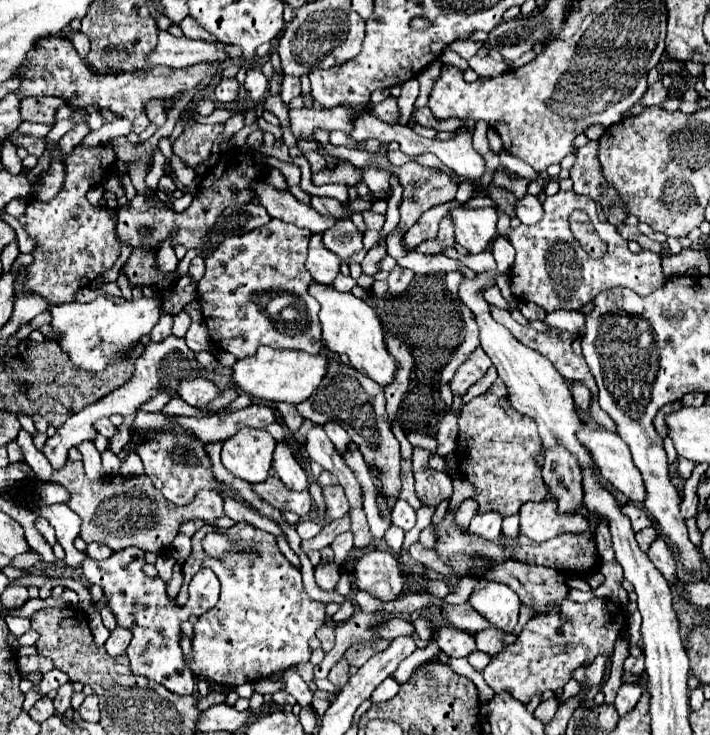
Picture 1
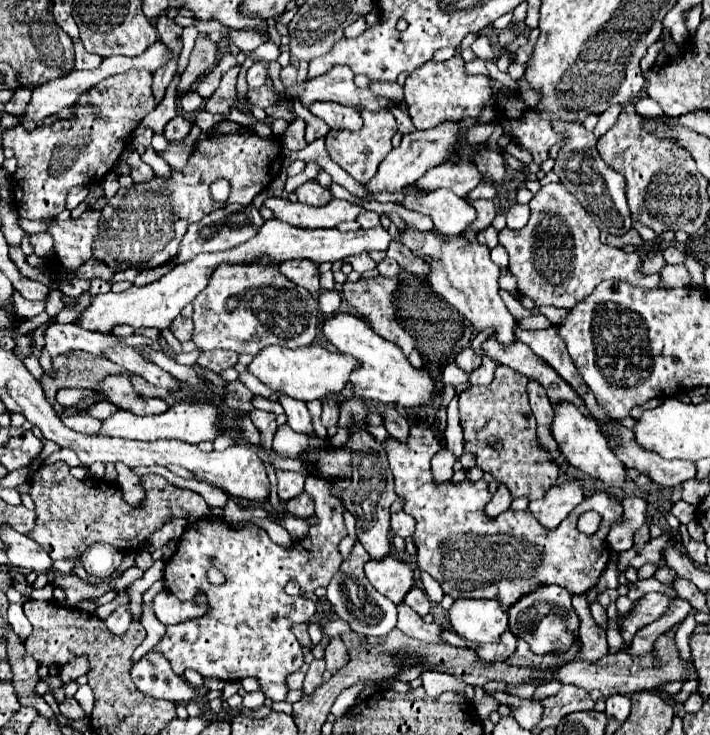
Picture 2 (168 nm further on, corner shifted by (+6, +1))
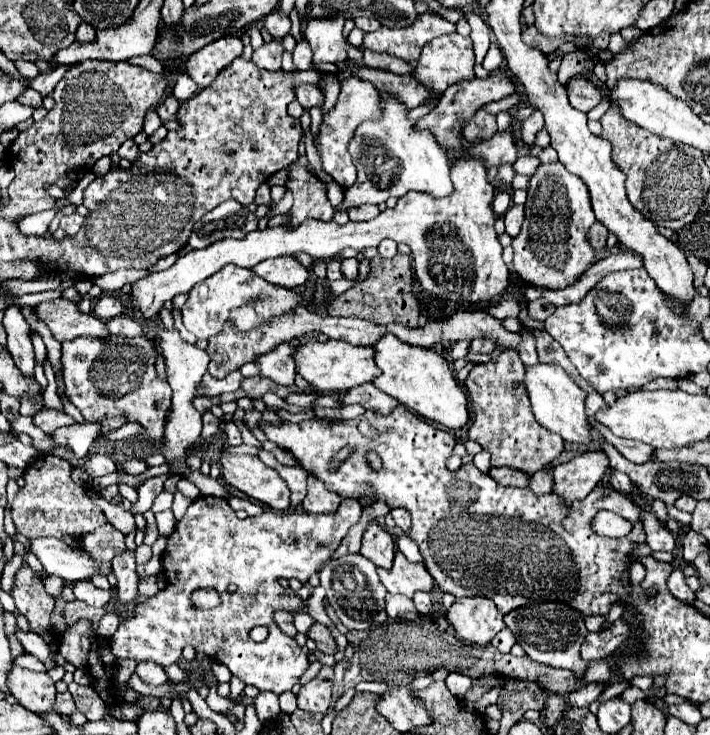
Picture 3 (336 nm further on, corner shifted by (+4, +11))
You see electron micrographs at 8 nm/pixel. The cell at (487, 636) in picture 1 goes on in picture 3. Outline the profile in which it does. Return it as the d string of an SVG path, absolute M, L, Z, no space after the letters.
M506 627L506 629L502 629L494 639L492 639L492 645L500 651L500 653L508 653L510 649L512 649L512 645L516 643L516 639L514 639L514 633Z

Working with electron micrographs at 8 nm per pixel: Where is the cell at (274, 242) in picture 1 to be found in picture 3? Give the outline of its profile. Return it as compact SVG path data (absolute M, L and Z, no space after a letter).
M226 265L222 271L214 273L210 279L200 281L190 291L188 301L182 307L182 321L184 327L198 339L208 339L222 333L226 323L232 323L238 331L246 333L250 329L258 329L258 325L264 325L266 321L272 321L272 317L290 313L290 309L296 309L298 305L304 305L304 295L300 291L270 285L268 281L262 281L262 277L258 277L252 269Z

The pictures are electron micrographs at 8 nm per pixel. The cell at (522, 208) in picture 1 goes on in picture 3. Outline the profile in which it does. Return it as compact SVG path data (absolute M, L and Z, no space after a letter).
M512 205L506 215L504 215L504 221L506 221L506 233L516 237L520 227L522 227L522 221L524 221L524 205Z

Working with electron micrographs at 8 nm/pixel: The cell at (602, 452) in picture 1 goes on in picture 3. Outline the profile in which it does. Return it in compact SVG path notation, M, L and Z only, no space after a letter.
M546 363L526 367L526 389L532 403L532 413L536 415L540 425L544 425L552 433L558 433L568 443L576 443L576 445L592 443L590 425L584 413L586 393L564 373L562 367L546 365Z

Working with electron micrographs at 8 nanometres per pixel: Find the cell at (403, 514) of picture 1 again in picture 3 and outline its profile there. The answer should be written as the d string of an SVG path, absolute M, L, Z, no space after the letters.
M392 509L390 515L394 517L396 525L398 525L404 533L408 533L408 529L410 529L410 513L408 513L406 509Z

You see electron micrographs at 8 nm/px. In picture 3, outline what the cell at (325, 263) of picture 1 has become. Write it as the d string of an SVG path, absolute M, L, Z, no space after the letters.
M294 255L266 259L266 261L258 263L258 265L254 265L252 269L262 279L266 279L266 281L270 281L274 285L282 285L282 287L300 287L310 277L310 271Z

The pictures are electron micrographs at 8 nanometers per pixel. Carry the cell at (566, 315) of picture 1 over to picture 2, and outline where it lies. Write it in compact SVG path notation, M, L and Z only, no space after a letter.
M530 315L528 319L522 319L520 323L516 323L516 327L530 331L530 329L548 329L552 327L552 323L544 315Z

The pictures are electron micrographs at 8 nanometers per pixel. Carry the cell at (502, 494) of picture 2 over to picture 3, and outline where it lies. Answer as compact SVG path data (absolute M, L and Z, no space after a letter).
M492 467L490 477L506 487L528 487L528 475L510 467Z

